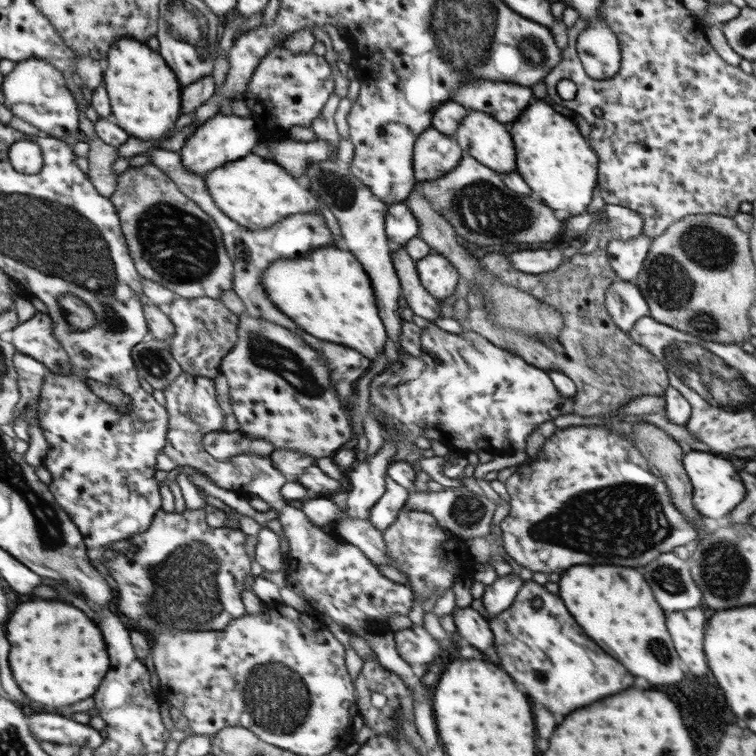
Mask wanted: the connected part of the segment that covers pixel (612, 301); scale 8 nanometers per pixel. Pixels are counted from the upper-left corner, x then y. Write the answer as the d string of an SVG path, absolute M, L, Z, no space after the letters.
M616 281L608 288L606 305L613 321L623 332L631 332L646 316L649 307L635 282Z

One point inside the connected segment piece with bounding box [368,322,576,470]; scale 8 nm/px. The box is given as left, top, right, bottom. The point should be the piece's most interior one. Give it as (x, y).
(478, 396)

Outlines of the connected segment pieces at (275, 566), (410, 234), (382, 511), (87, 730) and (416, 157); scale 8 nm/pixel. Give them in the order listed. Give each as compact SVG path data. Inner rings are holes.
M262 527L257 535L255 560L266 572L279 574L286 567L287 558L280 551L278 535L268 527Z
M406 202L389 203L389 211L385 218L385 231L391 243L405 245L411 238L419 236L418 219Z
M389 476L385 478L385 481L385 493L370 509L368 518L381 532L397 519L410 496L410 491L407 488L400 486Z
M34 714L32 728L40 740L52 743L82 744L94 749L105 743L102 732L90 723L82 724L62 714Z
M433 126L424 131L413 148L413 171L418 181L440 179L454 171L465 152L458 141Z

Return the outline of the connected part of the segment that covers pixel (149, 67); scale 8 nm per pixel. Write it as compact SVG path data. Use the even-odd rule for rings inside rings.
M126 37L110 51L106 62L105 83L111 96L114 120L130 137L140 140L156 140L174 126L180 116L180 82L168 68L158 51Z

